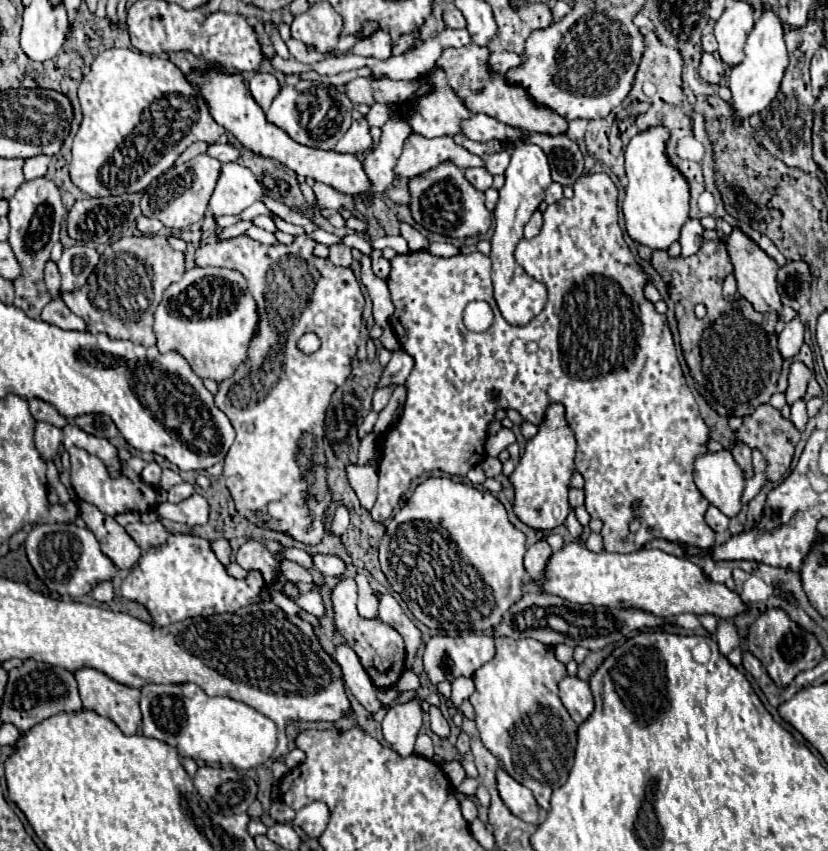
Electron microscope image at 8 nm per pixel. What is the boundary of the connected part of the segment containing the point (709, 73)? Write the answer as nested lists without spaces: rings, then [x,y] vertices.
[[[704,53],[700,59],[700,65],[698,65],[698,73],[710,85],[718,85],[724,79],[724,63],[720,63],[720,59],[716,55]]]

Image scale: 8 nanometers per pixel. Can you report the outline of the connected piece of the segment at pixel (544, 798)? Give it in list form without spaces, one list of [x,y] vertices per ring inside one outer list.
[[[494,637],[494,643],[496,655],[472,675],[476,687],[470,695],[470,703],[476,713],[474,721],[484,747],[502,763],[502,769],[524,787],[530,787],[538,805],[548,809],[552,787],[558,787],[568,779],[568,763],[572,763],[576,749],[578,725],[558,697],[558,681],[566,677],[566,667],[556,659],[552,647],[536,639],[516,641],[510,637]]]

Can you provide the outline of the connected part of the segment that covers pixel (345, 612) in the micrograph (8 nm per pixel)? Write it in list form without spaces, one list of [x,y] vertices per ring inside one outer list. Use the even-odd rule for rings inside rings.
[[[340,579],[340,583],[332,591],[332,603],[334,603],[336,625],[338,625],[340,633],[344,635],[348,647],[352,647],[356,651],[356,655],[360,657],[360,661],[362,661],[366,673],[370,675],[370,679],[374,681],[374,685],[376,687],[396,685],[398,677],[404,671],[404,655],[406,655],[404,641],[400,639],[400,635],[396,631],[392,631],[390,627],[384,627],[384,623],[380,623],[380,619],[362,619],[358,615],[354,579]]]

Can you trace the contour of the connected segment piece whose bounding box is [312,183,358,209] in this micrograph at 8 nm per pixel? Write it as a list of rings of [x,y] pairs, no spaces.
[[[314,183],[314,197],[316,197],[316,205],[320,209],[340,209],[350,201],[356,201],[358,197],[350,197],[350,195],[340,195],[338,191],[334,191],[328,185],[322,183]]]

